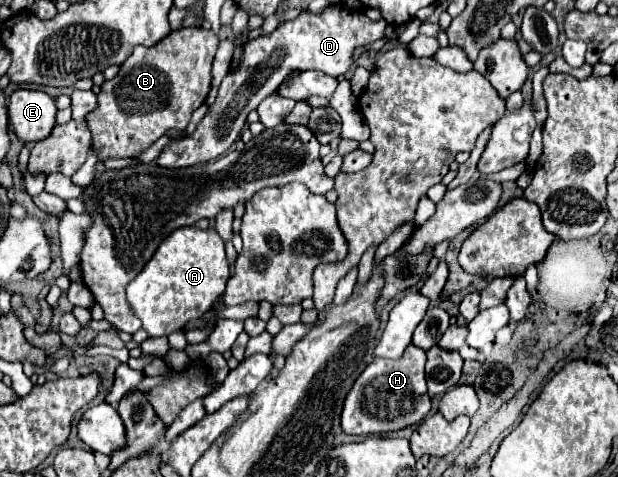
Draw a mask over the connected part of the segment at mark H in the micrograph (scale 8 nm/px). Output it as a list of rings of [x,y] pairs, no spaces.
[[[410,344],[400,360],[374,358],[372,364],[358,376],[352,390],[344,400],[342,430],[354,436],[366,436],[374,432],[392,432],[412,424],[418,424],[430,412],[430,396],[424,380],[426,352]]]

